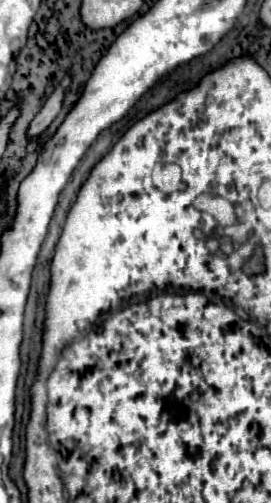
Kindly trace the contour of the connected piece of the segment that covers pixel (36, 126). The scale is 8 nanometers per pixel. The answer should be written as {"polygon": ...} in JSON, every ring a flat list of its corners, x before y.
{"polygon":[[64,77,62,83,56,87,56,91,48,97,48,101,44,103,44,107,40,109,40,113,38,113,38,115,32,119,32,123,28,125,28,129,26,129,28,139,38,137,38,135,56,119,56,115,58,115,60,109,62,109,62,99,64,99,64,93,66,93,68,87,70,87,70,79]]}

